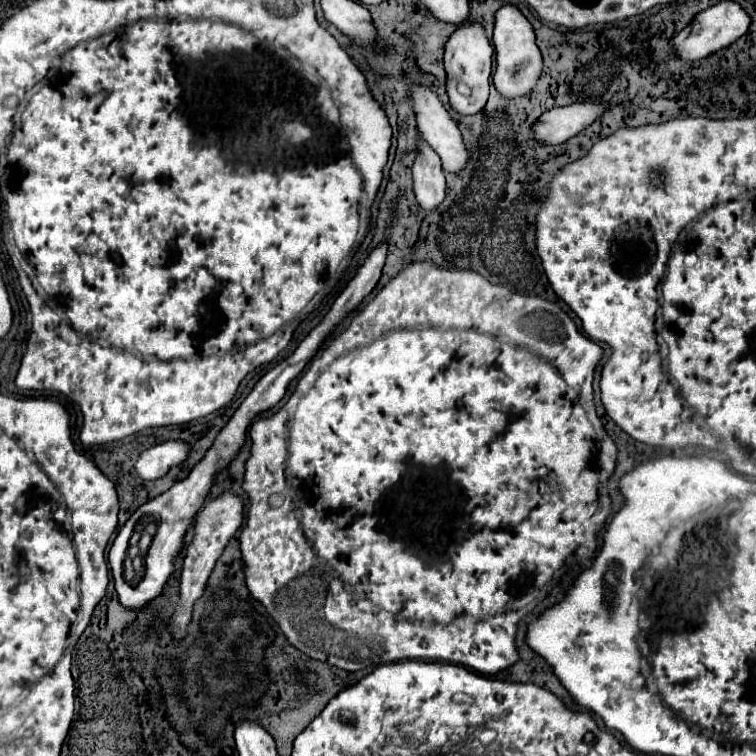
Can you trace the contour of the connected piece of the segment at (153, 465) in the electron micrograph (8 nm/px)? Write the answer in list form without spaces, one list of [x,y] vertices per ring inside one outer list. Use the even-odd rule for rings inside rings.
[[[167,440],[141,454],[135,464],[137,474],[143,480],[157,480],[165,476],[171,468],[181,466],[189,456],[189,444],[185,440]]]

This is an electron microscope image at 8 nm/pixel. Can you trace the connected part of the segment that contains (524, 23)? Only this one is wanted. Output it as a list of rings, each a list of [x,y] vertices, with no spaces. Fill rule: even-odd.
[[[507,4],[497,12],[495,30],[493,30],[493,46],[495,46],[495,56],[497,56],[493,84],[497,92],[505,98],[519,98],[519,96],[529,94],[543,72],[543,58],[535,44],[535,34],[529,20],[515,6]]]

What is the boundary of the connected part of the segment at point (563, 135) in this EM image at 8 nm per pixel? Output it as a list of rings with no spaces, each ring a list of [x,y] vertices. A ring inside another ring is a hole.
[[[577,102],[561,108],[553,108],[541,114],[533,134],[541,144],[563,144],[575,134],[583,132],[589,124],[601,118],[609,110],[607,104],[597,102]]]

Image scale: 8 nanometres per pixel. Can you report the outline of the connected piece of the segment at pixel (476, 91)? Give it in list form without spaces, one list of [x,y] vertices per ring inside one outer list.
[[[461,24],[445,46],[445,72],[447,72],[447,94],[449,104],[459,114],[477,114],[483,110],[489,96],[491,76],[491,54],[493,48],[479,24]]]

